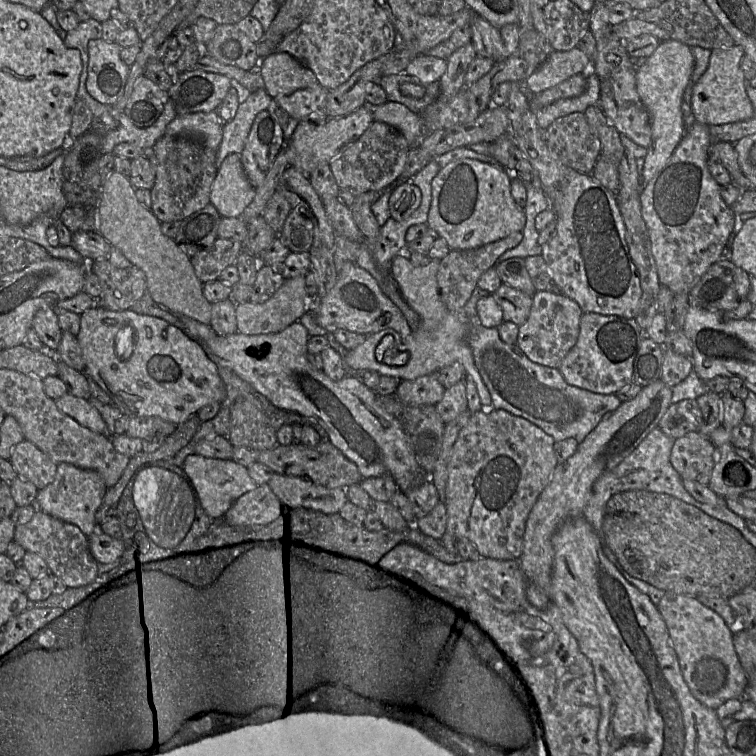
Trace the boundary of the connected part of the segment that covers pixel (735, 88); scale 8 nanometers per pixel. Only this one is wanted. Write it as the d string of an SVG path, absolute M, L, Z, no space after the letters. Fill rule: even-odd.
M740 45L711 50L709 65L692 89L691 110L697 122L723 125L754 117L755 110L746 93L746 80L740 65L744 55Z

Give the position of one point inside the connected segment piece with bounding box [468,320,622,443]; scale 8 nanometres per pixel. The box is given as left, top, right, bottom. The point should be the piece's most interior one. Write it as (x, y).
(538, 393)

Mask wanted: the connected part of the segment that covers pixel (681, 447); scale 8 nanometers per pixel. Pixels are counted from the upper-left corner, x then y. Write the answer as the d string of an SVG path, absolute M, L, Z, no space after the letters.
M699 432L674 440L670 462L682 479L708 485L716 461L716 447Z

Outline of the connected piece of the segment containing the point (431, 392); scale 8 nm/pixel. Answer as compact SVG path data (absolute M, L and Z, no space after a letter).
M429 374L413 380L399 381L395 396L409 406L436 405L443 397L444 386L438 381L437 374Z

